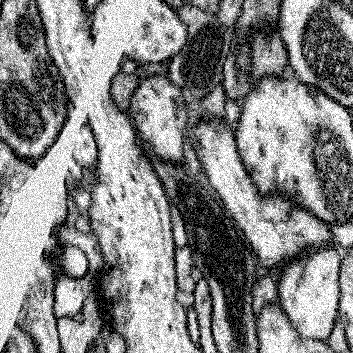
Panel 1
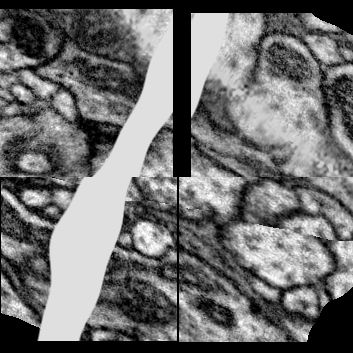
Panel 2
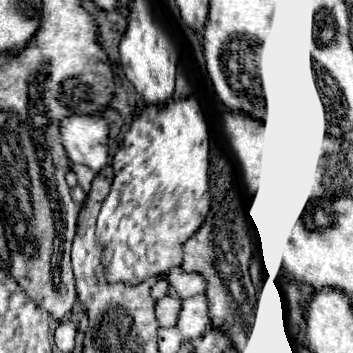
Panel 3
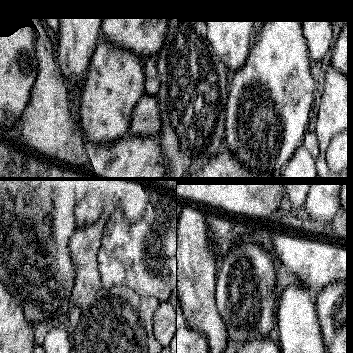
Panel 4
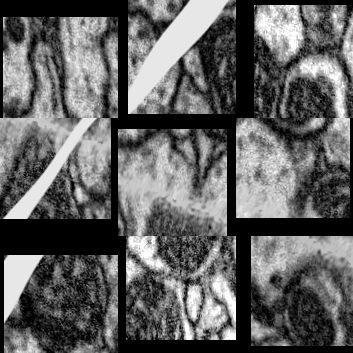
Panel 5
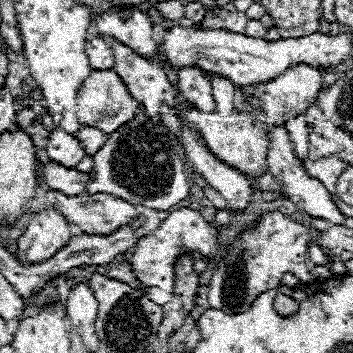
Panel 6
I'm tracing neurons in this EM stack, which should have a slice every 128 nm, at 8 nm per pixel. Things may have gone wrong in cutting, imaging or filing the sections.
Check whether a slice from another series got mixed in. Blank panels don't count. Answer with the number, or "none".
6

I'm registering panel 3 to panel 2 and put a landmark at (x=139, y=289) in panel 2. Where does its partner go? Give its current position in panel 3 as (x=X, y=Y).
(x=17, y=124)

